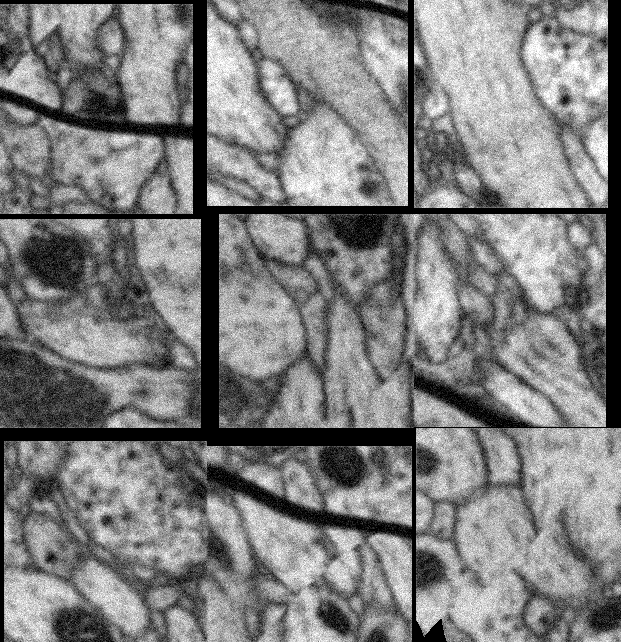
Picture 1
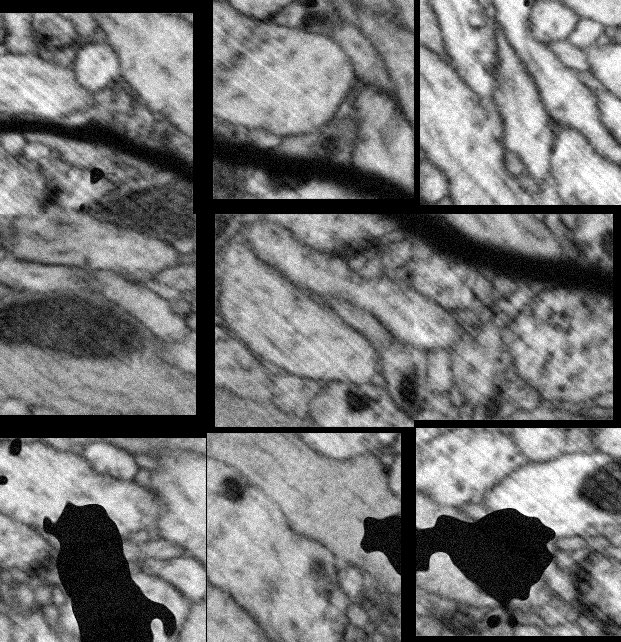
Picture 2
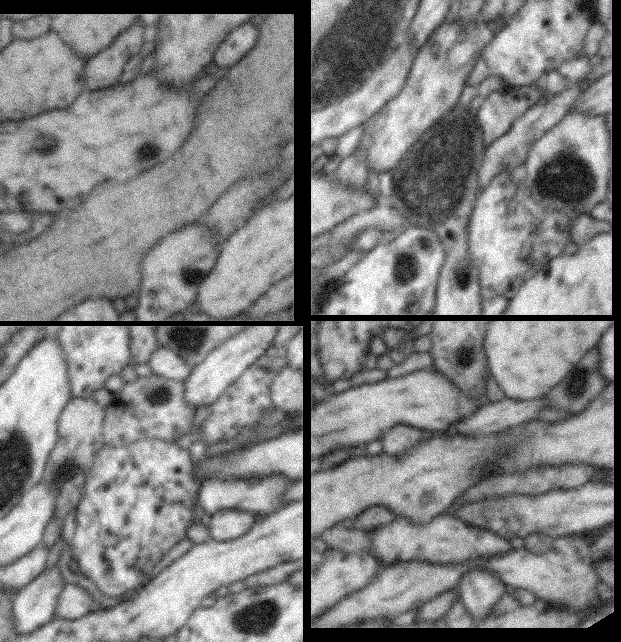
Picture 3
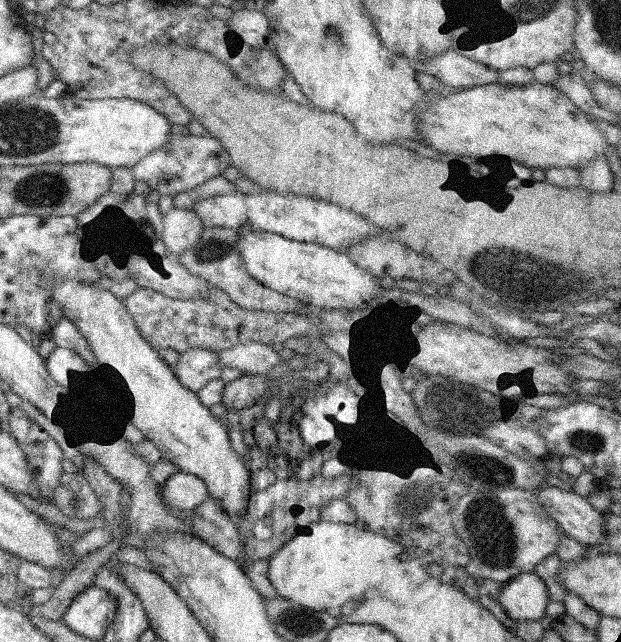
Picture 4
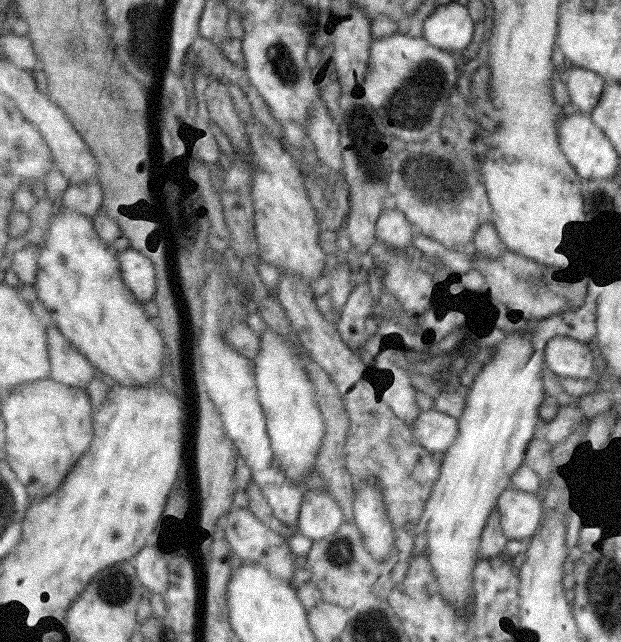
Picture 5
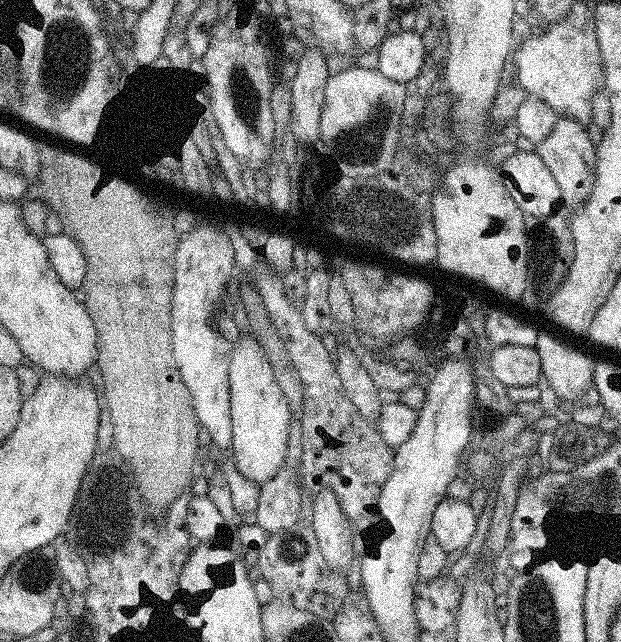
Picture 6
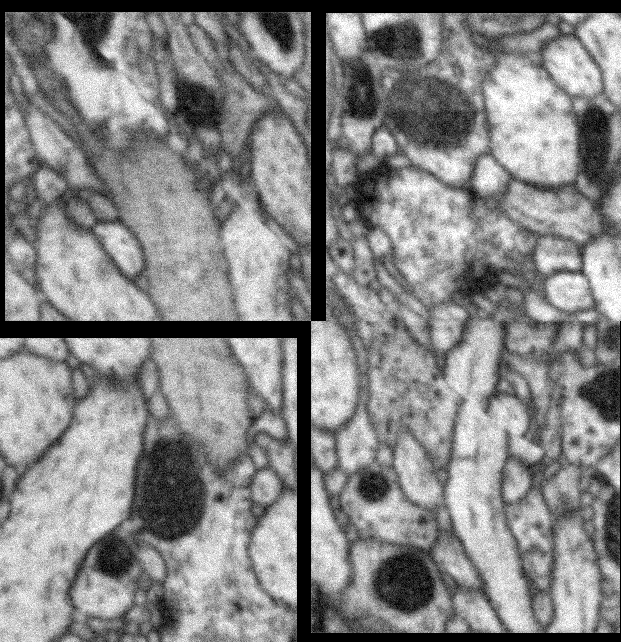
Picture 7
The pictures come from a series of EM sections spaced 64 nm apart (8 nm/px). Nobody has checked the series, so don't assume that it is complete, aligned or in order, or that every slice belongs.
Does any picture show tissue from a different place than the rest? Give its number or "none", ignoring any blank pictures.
none

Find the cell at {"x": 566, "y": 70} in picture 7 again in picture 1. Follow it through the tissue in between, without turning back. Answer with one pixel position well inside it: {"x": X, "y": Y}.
{"x": 275, "y": 235}

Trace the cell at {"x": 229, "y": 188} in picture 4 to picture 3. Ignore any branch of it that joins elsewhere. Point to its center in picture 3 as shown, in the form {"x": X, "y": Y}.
{"x": 145, "y": 345}

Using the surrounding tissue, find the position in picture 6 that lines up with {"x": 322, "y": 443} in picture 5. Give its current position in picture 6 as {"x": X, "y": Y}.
{"x": 285, "y": 433}

